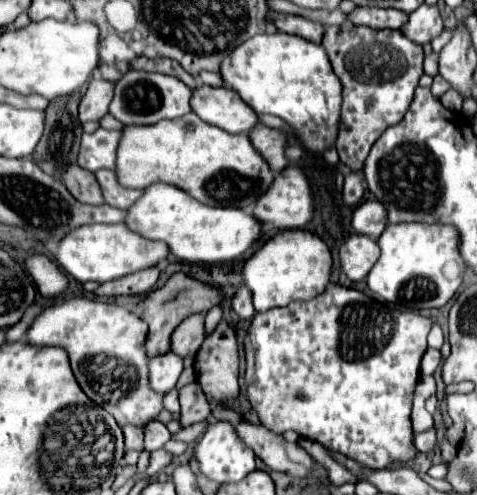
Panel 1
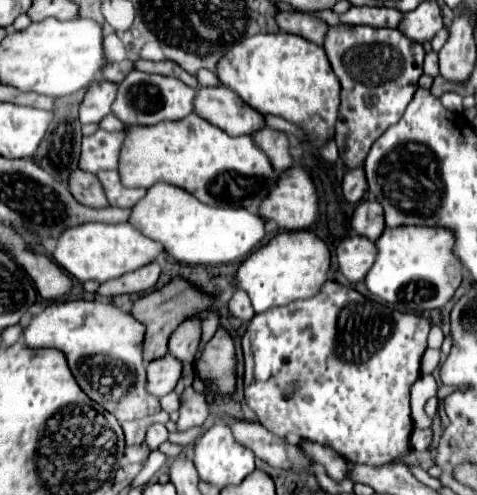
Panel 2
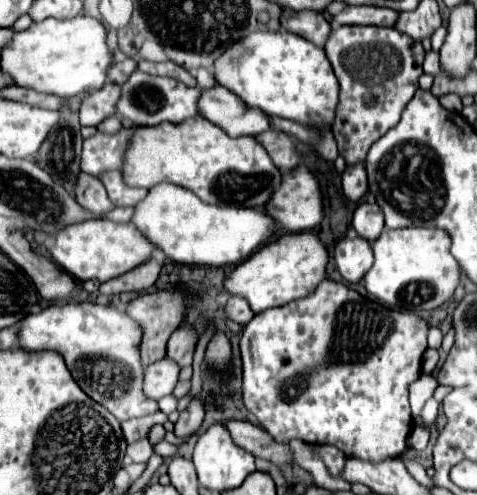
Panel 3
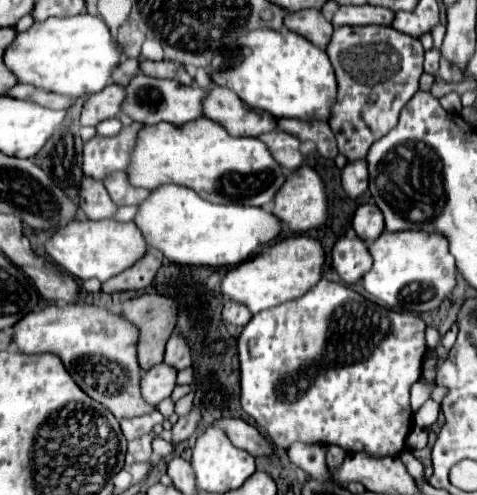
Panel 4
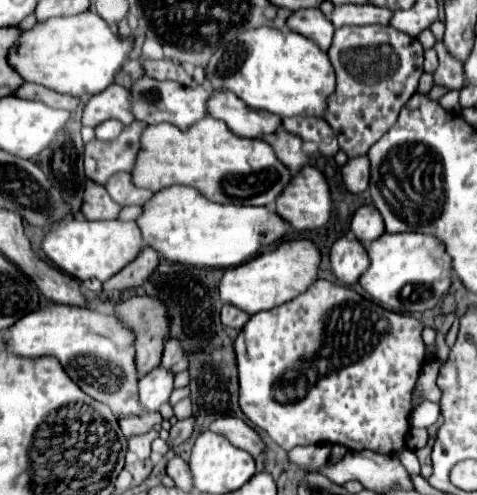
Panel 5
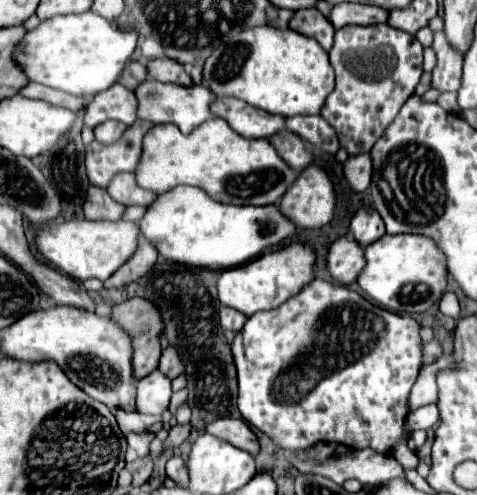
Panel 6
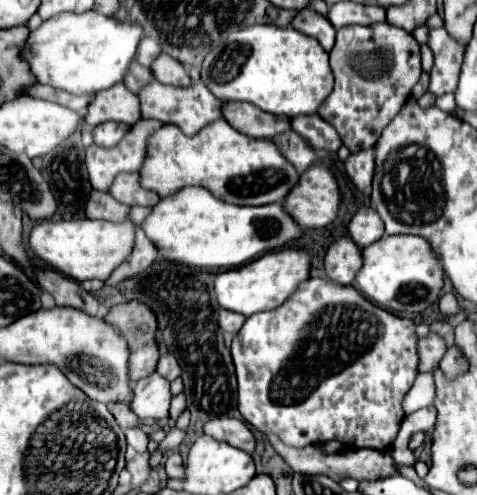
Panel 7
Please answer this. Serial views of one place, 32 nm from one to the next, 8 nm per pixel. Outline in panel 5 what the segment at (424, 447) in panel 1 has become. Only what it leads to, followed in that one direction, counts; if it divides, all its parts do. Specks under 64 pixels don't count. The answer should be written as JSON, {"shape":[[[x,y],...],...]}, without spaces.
{"shape":[[[410,430],[408,436],[406,436],[406,446],[410,450],[418,450],[418,448],[422,448],[426,444],[426,440],[428,440],[426,430]]]}

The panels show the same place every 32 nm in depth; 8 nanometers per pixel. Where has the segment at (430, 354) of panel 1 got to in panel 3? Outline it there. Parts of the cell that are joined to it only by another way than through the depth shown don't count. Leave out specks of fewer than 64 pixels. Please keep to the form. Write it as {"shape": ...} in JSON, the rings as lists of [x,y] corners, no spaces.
{"shape":[[[426,350],[426,354],[424,354],[424,364],[422,364],[422,370],[424,370],[424,374],[430,374],[434,368],[436,368],[436,364],[438,364],[438,350]]]}

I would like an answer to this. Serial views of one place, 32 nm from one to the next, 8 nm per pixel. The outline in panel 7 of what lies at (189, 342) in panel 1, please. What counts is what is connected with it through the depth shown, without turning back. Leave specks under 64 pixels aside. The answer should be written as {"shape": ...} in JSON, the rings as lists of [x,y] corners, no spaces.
{"shape":[[[166,354],[164,358],[158,360],[156,372],[160,376],[164,376],[168,382],[172,382],[172,380],[176,380],[180,376],[180,366],[178,366],[178,362],[176,362],[176,358],[172,354]]]}

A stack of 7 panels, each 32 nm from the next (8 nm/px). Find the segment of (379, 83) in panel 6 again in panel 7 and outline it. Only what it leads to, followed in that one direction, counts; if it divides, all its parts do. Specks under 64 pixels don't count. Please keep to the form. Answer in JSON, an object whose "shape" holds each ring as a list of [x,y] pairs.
{"shape":[[[376,22],[376,24],[370,24],[370,26],[344,26],[344,28],[340,28],[338,34],[336,34],[336,44],[334,44],[334,48],[332,48],[332,52],[330,52],[330,68],[332,68],[332,74],[334,74],[334,90],[332,90],[330,96],[322,102],[322,106],[318,108],[318,114],[320,114],[328,124],[332,124],[332,126],[336,128],[336,132],[340,134],[344,146],[348,146],[350,152],[358,152],[358,150],[364,150],[364,148],[372,148],[372,146],[378,142],[382,130],[392,122],[392,118],[394,118],[394,116],[402,110],[402,106],[406,104],[406,100],[408,100],[408,96],[410,96],[410,90],[412,90],[412,86],[418,82],[420,72],[422,72],[422,68],[420,68],[420,44],[414,40],[412,34],[404,32],[402,28],[394,28],[394,26],[388,24],[388,22]]]}

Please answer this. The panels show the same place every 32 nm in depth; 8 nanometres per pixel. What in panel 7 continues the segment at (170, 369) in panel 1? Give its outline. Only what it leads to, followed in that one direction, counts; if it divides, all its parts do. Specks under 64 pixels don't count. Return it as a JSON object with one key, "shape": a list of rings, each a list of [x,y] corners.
{"shape":[[[156,372],[144,380],[138,380],[134,384],[134,396],[130,400],[132,412],[140,418],[166,418],[170,408],[170,382],[166,382]]]}

